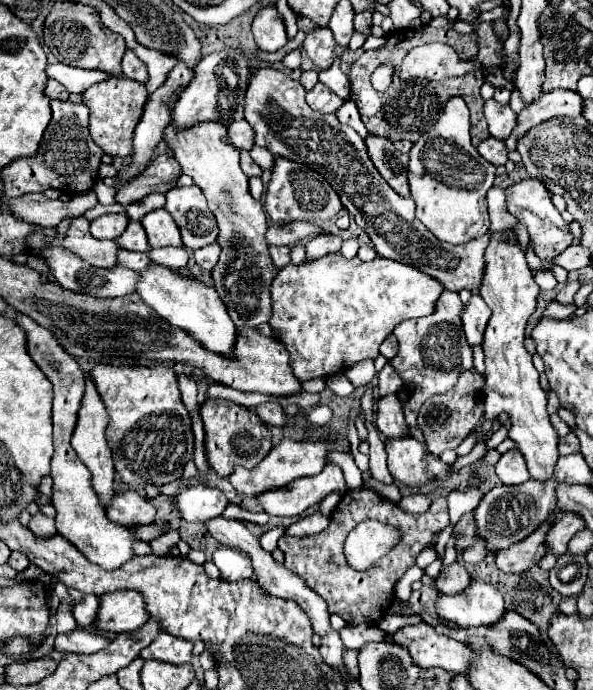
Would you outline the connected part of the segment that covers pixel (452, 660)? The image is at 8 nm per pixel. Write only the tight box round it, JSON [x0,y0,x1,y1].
[386,625,474,673]

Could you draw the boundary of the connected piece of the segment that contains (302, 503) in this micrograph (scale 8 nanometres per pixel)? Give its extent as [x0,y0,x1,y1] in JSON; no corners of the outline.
[256,463,348,517]

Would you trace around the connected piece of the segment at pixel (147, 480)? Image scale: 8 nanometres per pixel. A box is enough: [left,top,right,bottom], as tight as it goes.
[92,365,194,487]

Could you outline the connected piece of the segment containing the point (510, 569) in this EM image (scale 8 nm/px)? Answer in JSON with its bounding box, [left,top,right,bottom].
[496,521,550,573]

